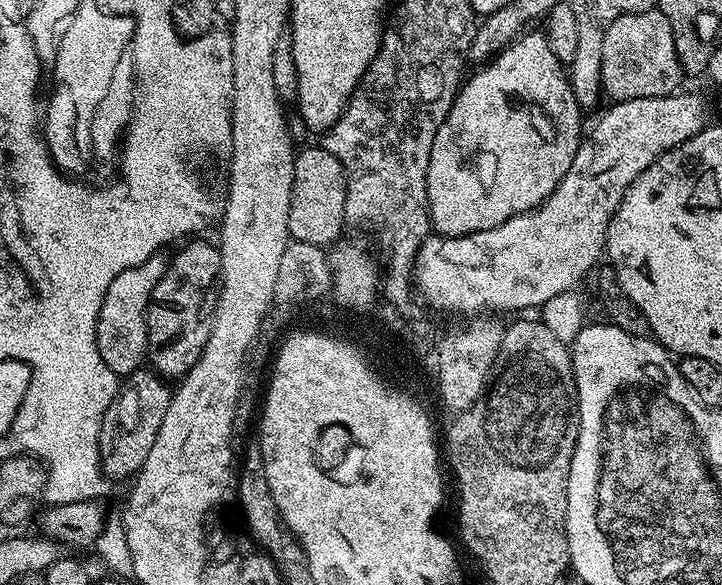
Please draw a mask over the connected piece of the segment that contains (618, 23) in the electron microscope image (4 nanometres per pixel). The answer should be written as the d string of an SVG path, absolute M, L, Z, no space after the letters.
M659 7L622 14L607 21L602 38L600 86L609 101L670 96L681 87L680 79L685 76L678 62L678 50L674 50L674 30L670 30L670 22Z

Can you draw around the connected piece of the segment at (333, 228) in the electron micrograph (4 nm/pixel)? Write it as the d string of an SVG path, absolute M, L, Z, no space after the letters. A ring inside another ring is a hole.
M323 146L299 149L294 162L292 179L292 197L288 215L288 234L292 240L310 242L321 246L337 243L340 231L346 228L344 211L346 210L346 178L338 158L330 154Z

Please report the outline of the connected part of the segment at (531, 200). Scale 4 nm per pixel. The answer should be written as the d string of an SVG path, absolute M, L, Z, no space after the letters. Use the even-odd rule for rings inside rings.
M529 30L516 39L507 48L504 48L491 60L487 61L472 77L460 85L460 91L457 92L442 126L438 126L438 134L434 138L434 146L430 150L430 166L428 167L428 219L431 227L442 236L469 236L471 232L481 232L490 230L502 222L506 222L512 216L517 216L523 212L530 212L537 208L542 201L558 186L560 179L570 170L570 162L574 162L576 151L582 139L580 132L580 115L582 109L580 103L574 98L574 90L568 81L566 65L558 62L554 58L554 53L550 51L548 40L543 31Z

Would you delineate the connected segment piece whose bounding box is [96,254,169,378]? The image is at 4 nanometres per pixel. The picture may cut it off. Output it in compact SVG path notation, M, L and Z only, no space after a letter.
M157 254L146 258L146 262L142 262L142 266L122 270L120 275L114 278L114 282L110 282L110 286L106 290L106 298L102 298L102 310L96 327L96 349L102 356L102 362L106 362L106 366L110 366L110 370L114 370L116 375L121 378L127 376L129 372L137 371L145 363L148 355L148 301L154 286L158 286L162 274L166 274L168 262L167 255Z

